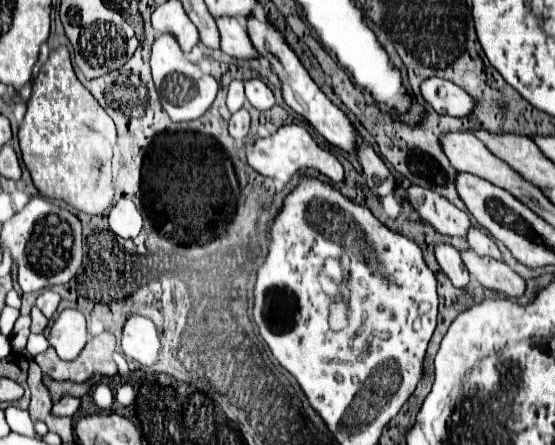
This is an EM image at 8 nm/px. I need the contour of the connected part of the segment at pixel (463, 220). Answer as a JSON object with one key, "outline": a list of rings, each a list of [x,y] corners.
{"outline":[[[412,185],[408,189],[408,197],[410,205],[418,211],[418,215],[426,223],[430,223],[436,231],[440,231],[442,235],[466,239],[472,223],[468,215],[458,207],[454,207],[448,199],[418,185]]]}

